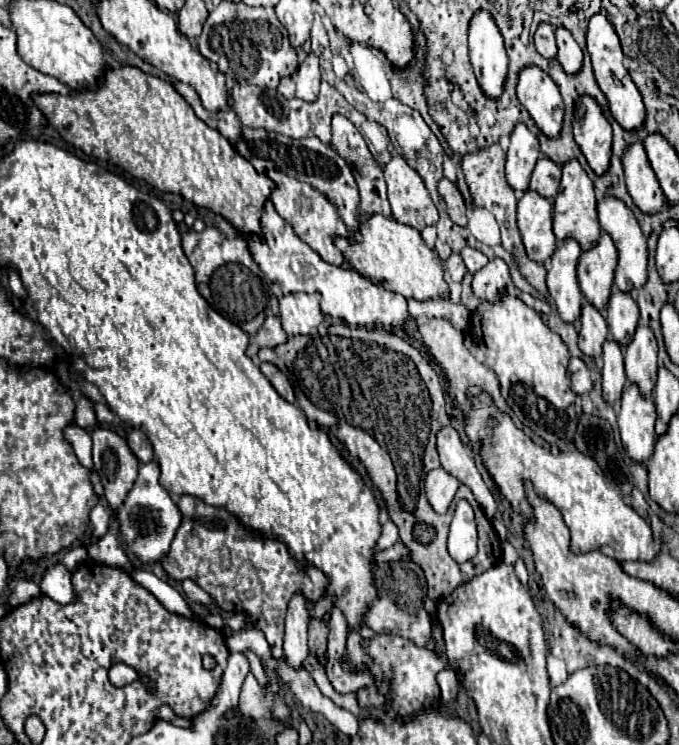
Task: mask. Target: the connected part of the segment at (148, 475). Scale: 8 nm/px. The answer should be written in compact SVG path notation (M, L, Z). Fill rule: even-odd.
M152 460L148 464L140 464L140 474L136 478L134 488L128 492L128 498L118 508L116 516L120 522L122 542L142 560L142 562L158 562L170 548L170 542L180 526L180 510L172 496L158 482L160 468Z

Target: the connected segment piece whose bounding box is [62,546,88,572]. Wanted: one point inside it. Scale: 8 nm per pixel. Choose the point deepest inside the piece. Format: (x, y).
(72, 558)

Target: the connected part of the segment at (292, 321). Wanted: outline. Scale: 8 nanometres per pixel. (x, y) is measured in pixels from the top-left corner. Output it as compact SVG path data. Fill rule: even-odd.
M288 294L280 300L282 328L288 336L312 334L324 322L318 294Z

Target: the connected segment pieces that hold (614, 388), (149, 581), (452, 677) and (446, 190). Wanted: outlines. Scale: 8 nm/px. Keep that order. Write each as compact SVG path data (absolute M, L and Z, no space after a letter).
M614 340L604 342L604 368L602 368L602 396L608 404L620 400L626 384L622 350Z
M136 570L134 572L134 580L140 586L144 586L148 592L152 592L166 610L176 612L176 614L186 616L186 618L192 618L192 610L190 610L188 602L170 584L166 584L164 580L160 580L158 576L154 576L152 572L148 572L148 570Z
M454 670L438 672L438 685L441 690L441 701L448 703L458 694L458 676Z
M442 178L438 182L438 194L440 194L440 198L446 204L446 210L450 214L450 220L456 222L458 226L466 226L468 224L466 204L464 204L464 198L462 198L458 186L454 182L450 182L448 178Z

